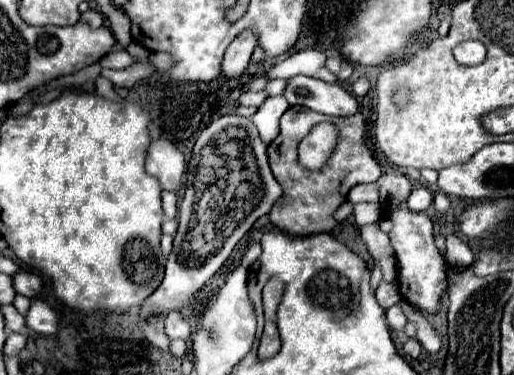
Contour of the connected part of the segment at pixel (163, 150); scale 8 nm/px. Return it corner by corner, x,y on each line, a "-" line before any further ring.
152,139
146,153
146,173
156,177
162,189
178,191
184,171
184,155
168,139

